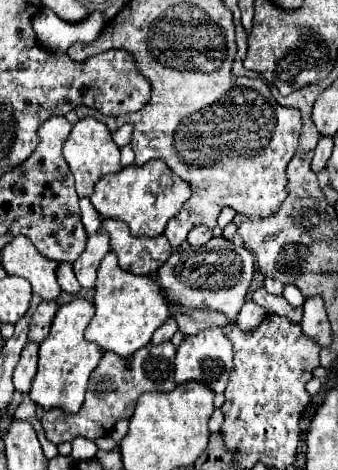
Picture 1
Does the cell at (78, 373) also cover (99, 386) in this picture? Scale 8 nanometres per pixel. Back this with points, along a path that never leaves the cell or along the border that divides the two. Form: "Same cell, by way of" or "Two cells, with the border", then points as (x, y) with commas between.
Two cells, with the border (45, 411), (58, 408), (74, 414), (82, 408), (90, 375), (98, 366), (103, 352)

